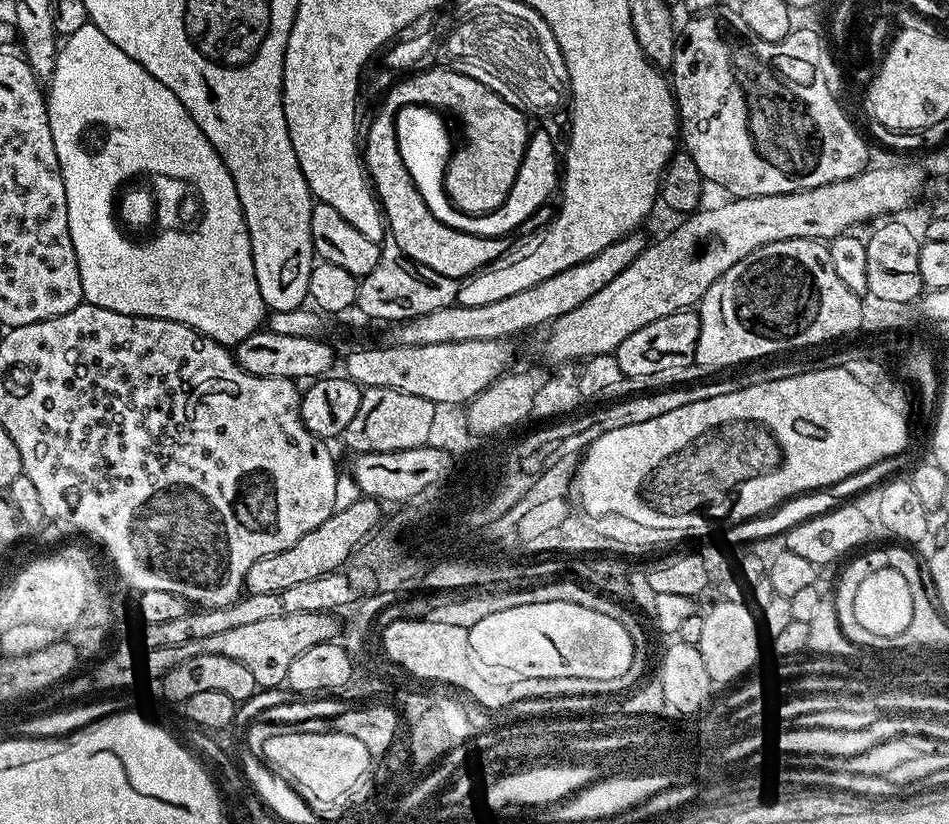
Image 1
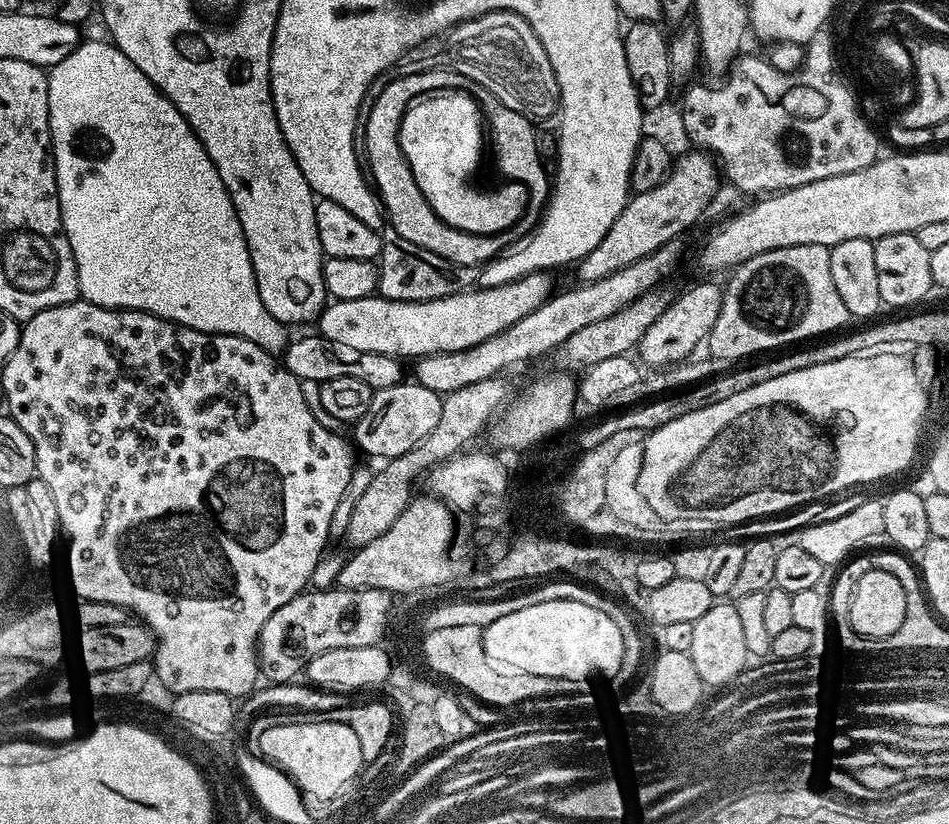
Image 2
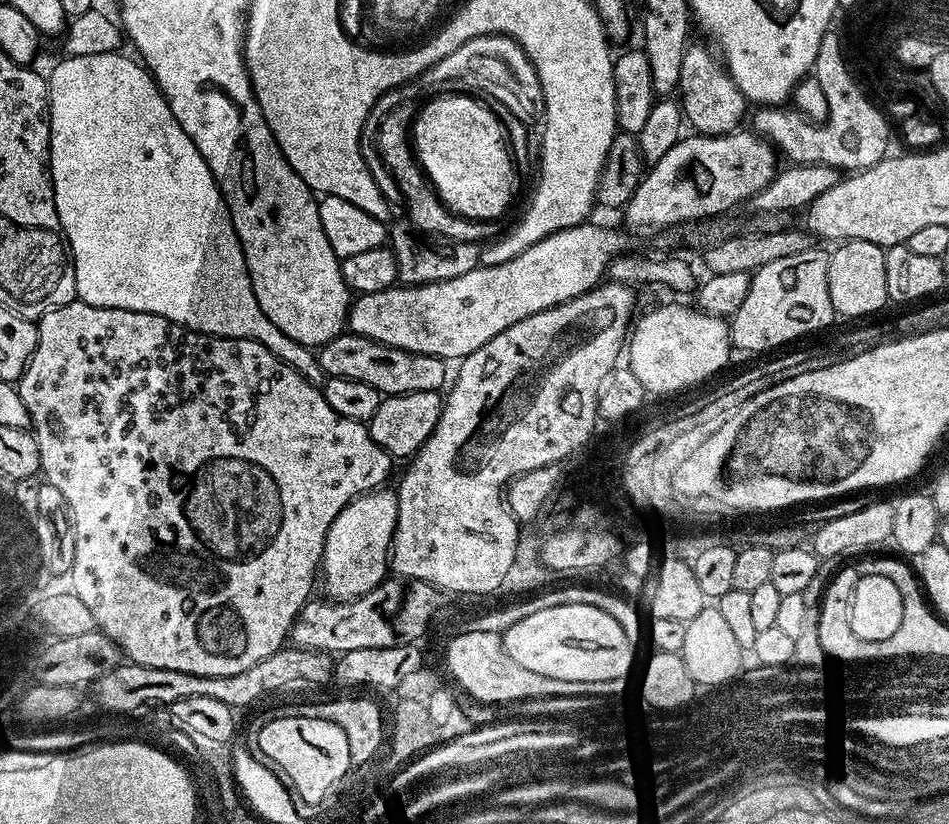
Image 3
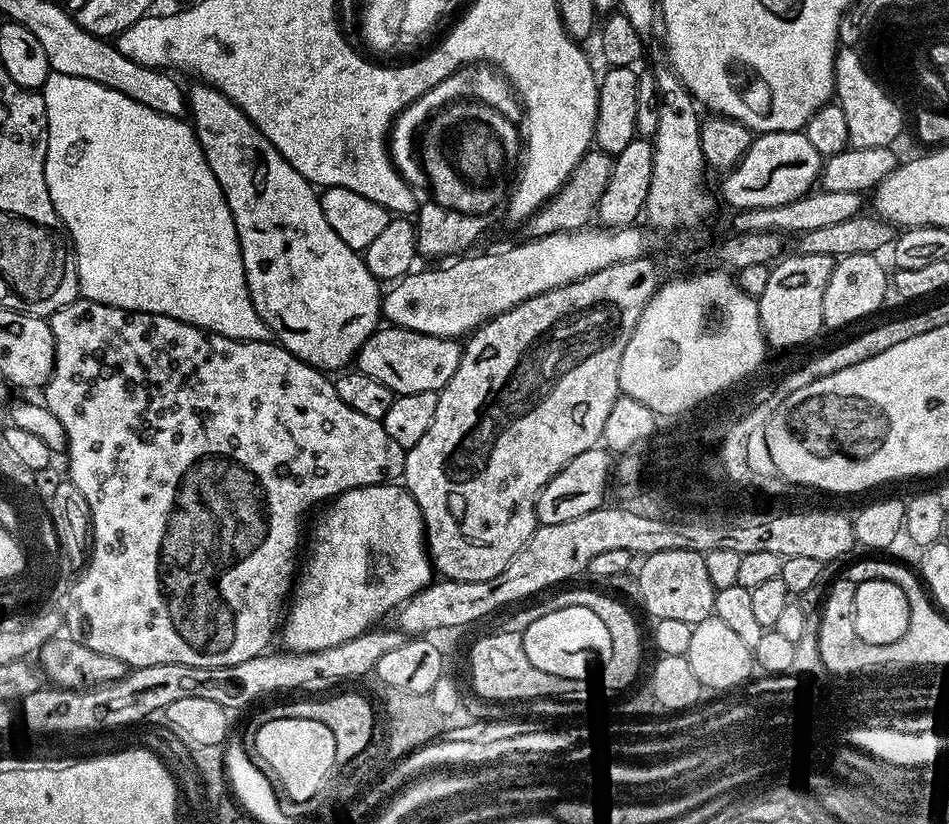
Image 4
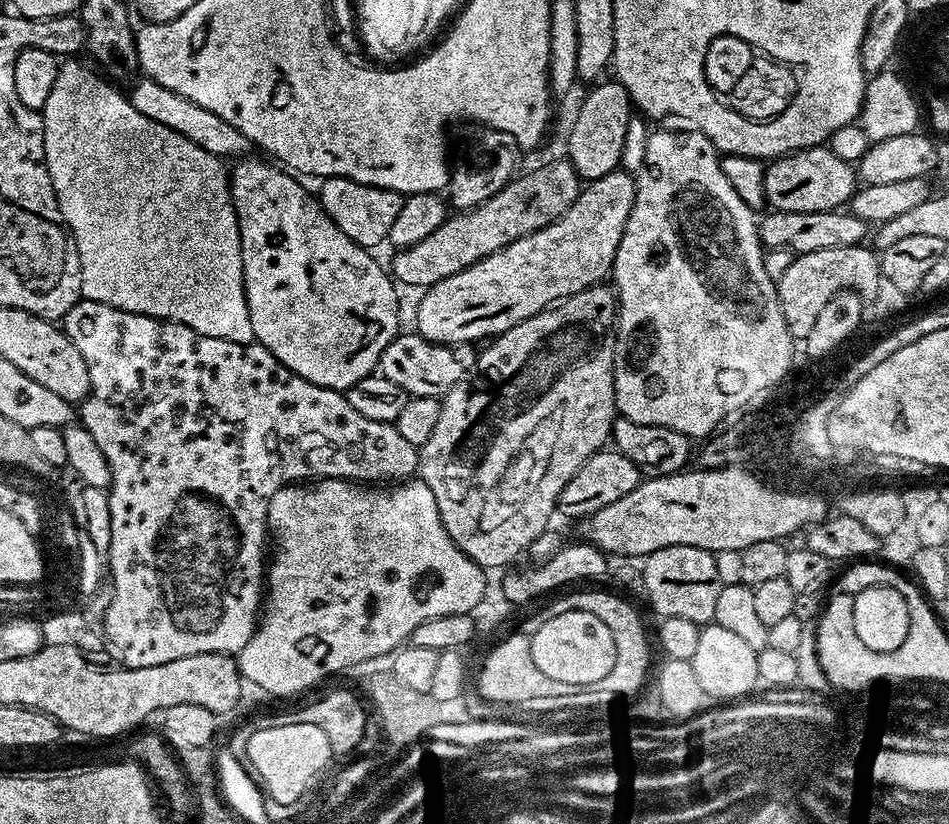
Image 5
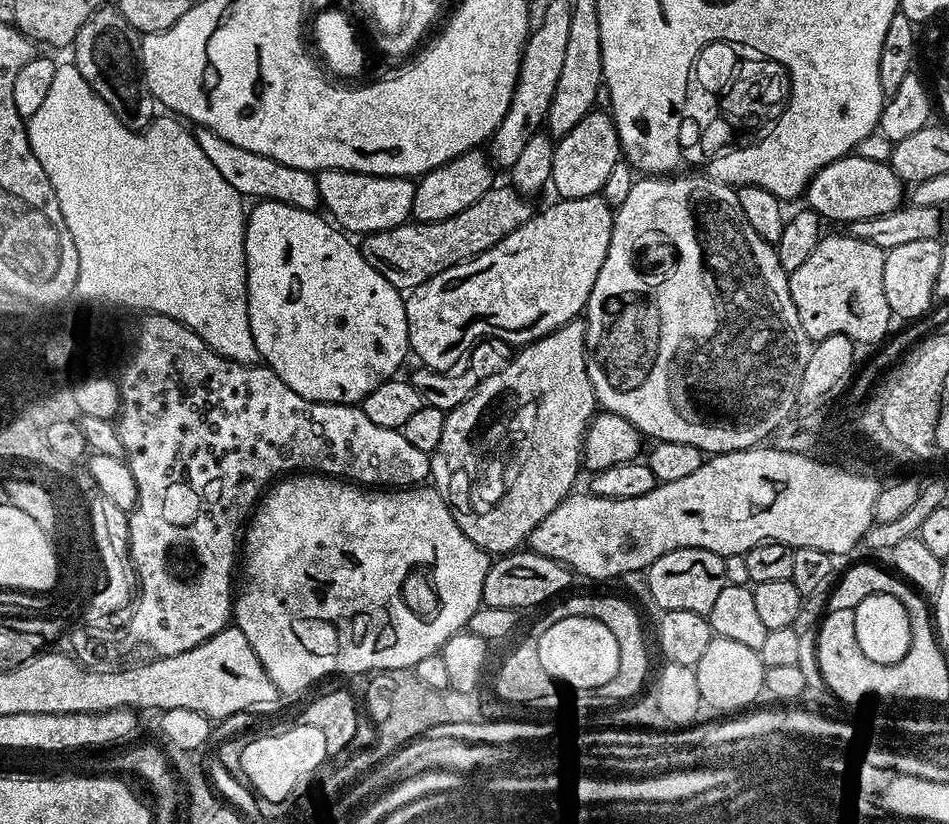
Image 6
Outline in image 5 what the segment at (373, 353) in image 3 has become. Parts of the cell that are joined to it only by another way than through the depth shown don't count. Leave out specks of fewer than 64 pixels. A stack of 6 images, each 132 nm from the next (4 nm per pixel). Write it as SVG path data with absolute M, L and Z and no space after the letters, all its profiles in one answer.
M398 334L382 350L378 365L379 375L390 378L397 386L402 386L409 397L434 396L443 398L452 388L465 379L464 364L455 347L446 344L431 344L427 338L419 334L404 336Z

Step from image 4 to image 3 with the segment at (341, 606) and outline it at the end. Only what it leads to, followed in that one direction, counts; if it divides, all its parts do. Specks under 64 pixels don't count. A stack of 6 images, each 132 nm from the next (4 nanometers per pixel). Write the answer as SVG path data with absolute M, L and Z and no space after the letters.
M373 490L365 492L349 501L334 520L330 522L330 530L324 543L324 559L322 561L322 584L328 587L333 601L353 600L374 591L383 583L390 572L390 553L392 536L396 532L396 492Z

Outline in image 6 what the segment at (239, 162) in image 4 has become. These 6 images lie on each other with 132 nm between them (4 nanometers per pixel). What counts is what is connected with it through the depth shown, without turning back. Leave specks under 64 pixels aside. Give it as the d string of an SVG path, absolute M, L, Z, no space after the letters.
M262 200L255 205L256 209L252 213L247 213L246 223L242 228L242 260L246 265L246 295L248 298L248 321L250 322L250 330L254 334L254 342L259 359L263 361L267 367L274 370L274 374L278 374L278 378L282 378L282 382L286 382L286 386L290 386L290 390L294 390L302 398L307 400L317 400L318 402L326 402L327 404L354 404L359 405L366 398L366 394L370 394L370 390L374 390L382 382L393 379L397 375L396 372L400 368L400 363L404 360L404 355L409 355L408 346L408 323L406 322L406 310L404 309L405 297L402 295L401 289L395 288L387 278L382 274L378 274L378 270L374 270L374 266L370 266L370 262L366 262L366 258L360 252L359 247L355 243L351 244L349 237L335 223L329 222L319 211L311 208L295 208L292 204L286 202L278 202L277 200Z

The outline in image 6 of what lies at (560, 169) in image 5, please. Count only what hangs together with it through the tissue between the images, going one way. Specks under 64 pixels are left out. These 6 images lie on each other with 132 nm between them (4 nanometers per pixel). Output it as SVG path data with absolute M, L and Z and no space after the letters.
M494 186L474 206L462 210L445 220L421 224L409 222L397 228L369 232L359 241L360 252L387 280L401 290L411 290L434 278L434 274L442 274L450 266L460 264L463 260L471 260L490 250L502 238L506 238L518 226L522 226L534 214L534 207L525 193L511 187Z

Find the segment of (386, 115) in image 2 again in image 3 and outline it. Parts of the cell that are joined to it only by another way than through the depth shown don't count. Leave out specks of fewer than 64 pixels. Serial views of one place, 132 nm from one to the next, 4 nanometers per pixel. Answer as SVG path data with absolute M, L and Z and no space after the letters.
M401 102L397 108L392 109L391 124L389 126L381 126L378 130L378 138L374 141L374 148L377 148L378 158L388 168L388 173L392 176L392 184L394 188L404 195L404 204L408 207L406 219L417 233L427 234L432 238L443 238L445 241L461 240L462 242L488 242L497 235L497 225L492 222L482 220L468 220L464 216L454 213L440 200L439 194L433 188L428 180L427 174L421 168L416 155L413 152L413 146L410 143L410 132L413 120L417 116L417 105Z

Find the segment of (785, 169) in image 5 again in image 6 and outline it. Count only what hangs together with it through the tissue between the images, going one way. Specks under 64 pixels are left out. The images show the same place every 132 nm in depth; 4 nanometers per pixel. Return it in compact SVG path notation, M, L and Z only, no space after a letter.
M849 154L830 161L825 168L816 169L806 189L806 204L825 221L841 220L841 225L847 226L862 218L890 214L895 208L901 207L905 196L905 185L898 174L894 174L891 163L870 162L870 158Z

